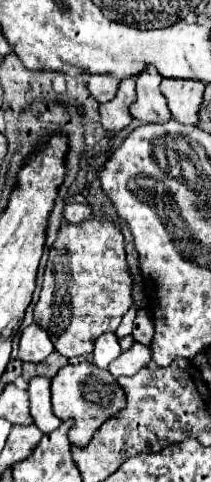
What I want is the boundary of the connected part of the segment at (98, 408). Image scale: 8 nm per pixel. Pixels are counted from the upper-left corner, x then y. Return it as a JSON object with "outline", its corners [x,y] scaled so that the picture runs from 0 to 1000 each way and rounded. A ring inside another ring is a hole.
{"outline":[[[360,751],[303,759],[303,768],[275,768],[265,784],[246,784],[246,842],[284,871],[351,871],[322,909],[341,921],[398,925],[502,867],[531,867],[588,846],[588,813],[512,768],[483,768],[436,751]]]}

